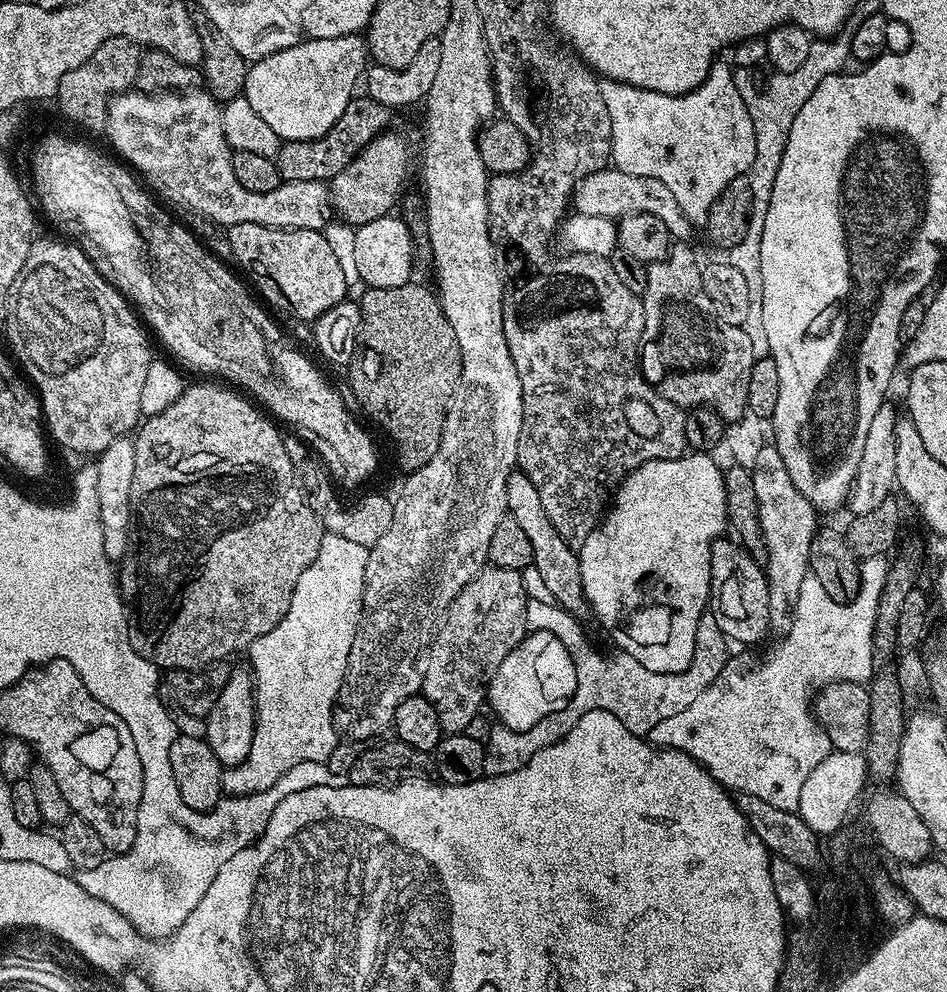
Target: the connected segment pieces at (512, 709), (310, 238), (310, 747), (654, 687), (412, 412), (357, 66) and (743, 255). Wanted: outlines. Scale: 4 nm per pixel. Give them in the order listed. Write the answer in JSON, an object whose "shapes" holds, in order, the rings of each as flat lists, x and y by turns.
{"shapes":[[[532,630,525,635,522,643,514,646,514,650,510,650,510,654,506,654,502,666,498,666,494,678,488,683,486,689,486,704,489,709,492,707,492,712,496,715,495,719,499,723,506,725,511,732,521,732,530,730,530,726,538,726,538,722,542,722,542,718,555,712,561,712,568,705,568,700,574,694,575,689,576,671,566,646,547,630,540,630,540,632]],[[238,222,227,229,235,267,252,279,251,287,260,291,270,303,300,320,314,322,346,299,350,285,338,258,326,242,323,231,305,228,286,230,258,226,258,222]],[[325,532,322,546,318,546,318,558,314,558,314,562,302,570,302,578,298,578,298,586,294,586,294,598,290,598,290,610,286,610,282,622,278,622,270,634,262,634,262,638,247,648,246,657,252,663,250,675,256,693,256,725,250,742,250,754,246,754,238,766,221,771,221,793,230,796,258,794,274,786,274,782,278,782,286,770,294,770,294,766,302,762,323,764,330,754,334,754,338,733,332,722,332,713,340,688,344,685,354,634,360,624,368,550,366,546,358,546,358,542]],[[706,614,698,622,698,634,696,635,697,645,704,646,708,644,708,648,712,653,704,656,704,652,698,650,694,654,694,658,690,662,690,666,684,672,655,672,654,670,646,670,646,666,642,666,642,662,638,662,630,654,622,651,615,653,616,657,611,660,608,654,605,654,599,647,594,649,594,654,598,654,594,658,594,670,598,672,598,682,596,684,586,684,588,694,590,692,600,692,596,698,586,698,582,694,582,715,586,716,588,712,596,709,596,704,600,704,600,710,606,711,612,708,612,714,621,718,624,716,622,726,626,726,626,730,630,730,635,736,647,737,648,731,654,726,658,726,658,722,662,722,662,718,671,718,673,714,679,714,680,711,686,710,686,706,690,706,690,702,694,702,694,698,698,698,698,694,702,694,702,690,706,690,708,685,725,671,728,660,729,641,726,639,724,631,716,624,716,617,712,614]],[[409,282,389,288,368,288,358,303,362,327,358,337,360,357,352,364,352,396,360,408,396,443,396,460,404,474,417,472,440,449,448,404,460,384,460,351,454,326,446,318,439,295,424,284]],[[363,35,317,40,304,38,289,49,280,50,261,60,251,61,244,79,242,97,283,141,313,140,321,137,334,126,335,122,338,122,338,118,354,98,355,92,352,91,358,88,369,64,368,46]],[[837,34,831,38,813,39,810,54,806,62,798,66,798,70,789,72,773,71,772,77,764,84,764,89,756,85,753,73,747,68,736,68,734,75,738,94,746,102,750,110,750,118,754,122,754,138,756,139,756,153,752,163,752,171,747,177,752,188,752,217,750,226,746,230,746,238,738,242,738,246,727,249,726,260,732,264,746,278,749,290,750,310,743,324,746,338,750,338,752,348,758,354,768,352,766,329,762,326,762,262,760,261,760,243,762,242,762,226,766,222,766,210,770,206,770,194,774,190,774,178,778,174,778,166,782,162,782,150,786,150,786,138,790,134,790,126,794,124,794,114,802,110,802,102,814,94,818,82,822,78,834,76,845,71,844,63,852,56,852,46,849,37]]]}

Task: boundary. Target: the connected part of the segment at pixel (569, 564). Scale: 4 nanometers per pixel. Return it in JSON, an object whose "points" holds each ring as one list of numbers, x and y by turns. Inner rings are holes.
{"points":[[514,470,508,475,506,506,507,515,512,516,518,522,518,526,522,526,526,538,530,538,532,568,540,575,541,586,556,599,557,606,567,615,575,618,584,618,584,615,587,617,590,609,582,586,582,570,577,549,571,548,560,537,558,530,554,530,554,522,550,522,546,509,542,506,542,497,525,472]]}

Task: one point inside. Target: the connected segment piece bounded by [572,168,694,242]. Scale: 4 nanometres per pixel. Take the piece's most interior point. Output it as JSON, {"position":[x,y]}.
{"position":[610,193]}

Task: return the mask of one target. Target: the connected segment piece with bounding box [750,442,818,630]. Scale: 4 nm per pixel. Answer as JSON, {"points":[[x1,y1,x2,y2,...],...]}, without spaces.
{"points":[[766,442,762,446,750,471,754,478,754,494,758,498,762,538,768,551,766,575,772,628,784,630,787,629,792,619,792,610,798,602,798,590,802,590,802,582,810,575,808,555,811,540,815,538,818,529,818,510,810,501,802,498,802,490,798,490,798,486,790,482,786,462,782,462,782,454,778,454,775,443]]}

